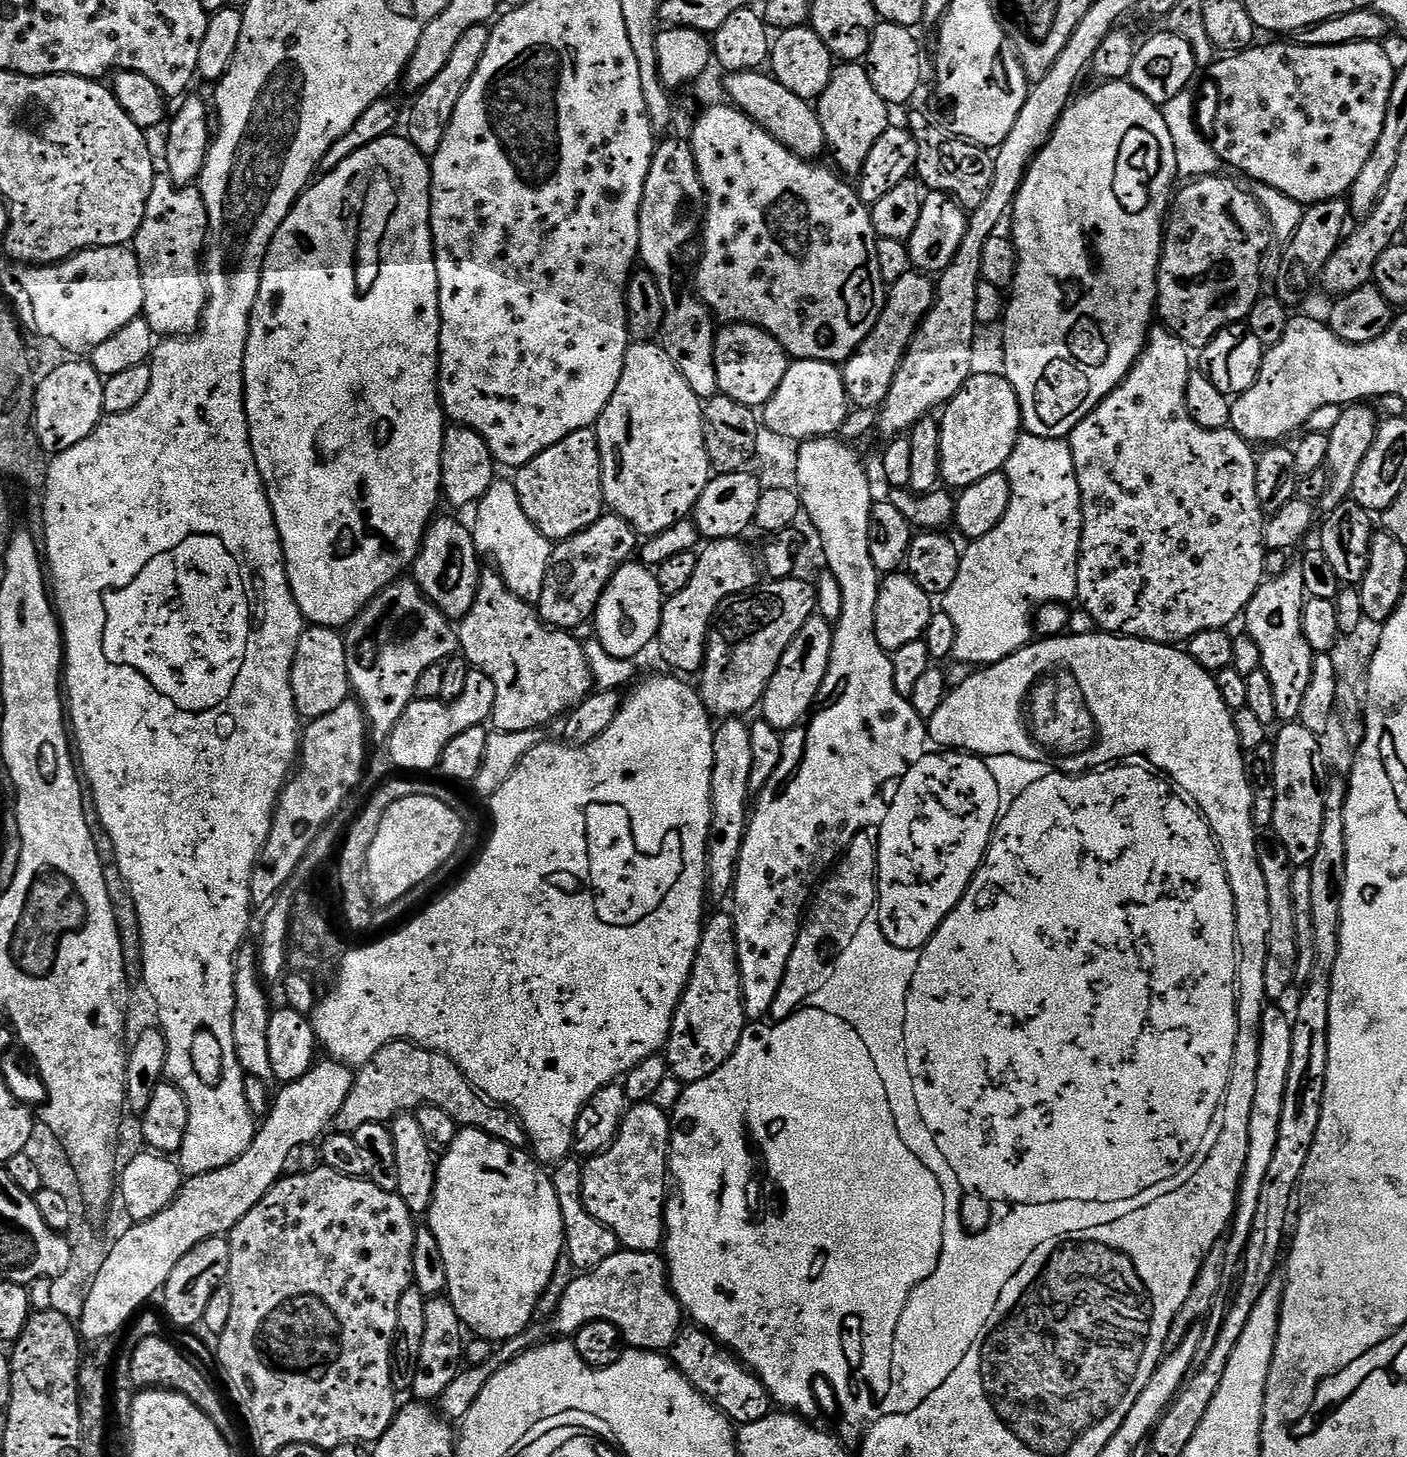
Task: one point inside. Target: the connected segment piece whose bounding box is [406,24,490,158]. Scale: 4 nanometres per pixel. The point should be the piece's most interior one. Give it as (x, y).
(429, 118)

